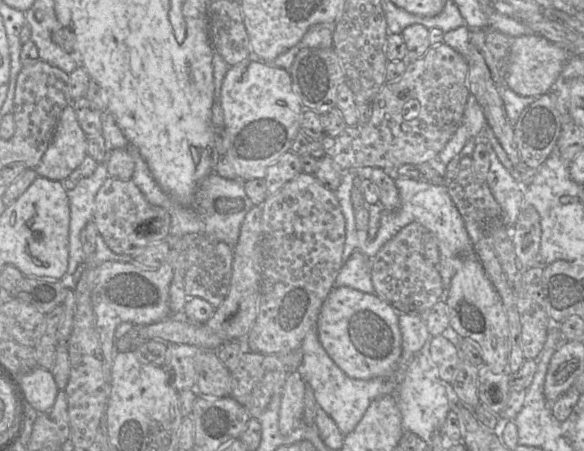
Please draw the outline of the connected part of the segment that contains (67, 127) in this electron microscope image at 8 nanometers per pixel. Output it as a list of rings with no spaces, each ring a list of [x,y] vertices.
[[[70,104],[62,111],[52,141],[34,170],[38,176],[62,181],[79,168],[86,155],[87,135]]]

